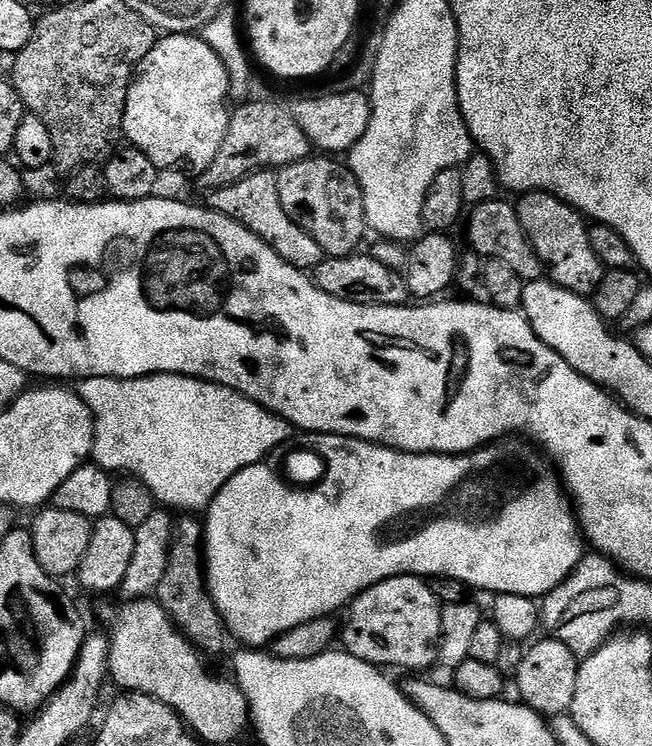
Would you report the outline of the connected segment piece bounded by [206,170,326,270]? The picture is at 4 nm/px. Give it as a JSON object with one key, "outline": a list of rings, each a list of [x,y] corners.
{"outline":[[[272,170],[252,172],[246,178],[234,182],[230,186],[211,189],[207,193],[207,207],[223,216],[234,218],[242,226],[249,228],[262,242],[266,242],[290,266],[301,270],[315,270],[326,259],[322,246],[299,228],[282,210],[276,185],[277,173]]]}

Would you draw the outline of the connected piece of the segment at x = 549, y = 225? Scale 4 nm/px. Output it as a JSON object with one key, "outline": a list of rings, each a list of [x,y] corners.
{"outline":[[[526,192],[519,199],[521,200],[514,204],[518,222],[522,222],[522,230],[543,262],[547,279],[576,295],[591,297],[602,282],[606,265],[592,249],[588,237],[590,228],[585,217],[549,192]]]}

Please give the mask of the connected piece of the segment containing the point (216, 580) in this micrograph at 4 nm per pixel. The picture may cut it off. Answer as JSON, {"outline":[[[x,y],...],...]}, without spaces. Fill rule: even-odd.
{"outline":[[[304,434],[299,437],[301,440],[296,441],[296,438],[290,438],[288,441],[273,450],[272,455],[267,460],[255,464],[254,466],[246,466],[246,470],[242,470],[238,474],[234,474],[230,478],[230,482],[226,482],[226,486],[222,486],[222,490],[215,496],[206,509],[206,517],[208,516],[208,524],[203,525],[204,529],[204,574],[206,577],[206,583],[208,585],[208,592],[212,596],[214,606],[220,612],[220,618],[225,629],[229,628],[232,631],[232,636],[236,640],[241,640],[241,645],[247,646],[252,650],[264,650],[271,645],[273,640],[276,640],[282,634],[286,634],[286,630],[294,630],[294,626],[302,626],[306,622],[314,622],[321,618],[331,617],[332,612],[336,612],[345,609],[352,600],[358,594],[365,592],[370,586],[374,586],[378,582],[382,582],[386,578],[394,578],[395,576],[419,576],[421,578],[431,578],[433,576],[445,576],[446,578],[454,578],[458,582],[467,584],[469,589],[476,590],[481,588],[482,591],[488,592],[487,594],[500,593],[502,595],[522,595],[531,598],[543,598],[548,593],[558,587],[566,577],[568,577],[572,571],[580,565],[580,557],[582,555],[582,533],[579,523],[576,518],[576,513],[570,503],[569,497],[566,495],[564,485],[557,473],[554,471],[553,465],[549,463],[547,459],[527,439],[524,438],[501,438],[493,443],[484,445],[483,448],[476,449],[475,452],[464,452],[461,456],[433,456],[432,454],[422,454],[421,456],[417,452],[398,452],[395,448],[383,448],[381,444],[372,444],[368,440],[356,440],[352,436],[329,436],[327,434]],[[288,452],[292,452],[292,456],[296,459],[296,472],[300,476],[320,476],[320,484],[304,484],[301,488],[291,488],[290,485],[284,481],[283,472],[288,468]]]}

